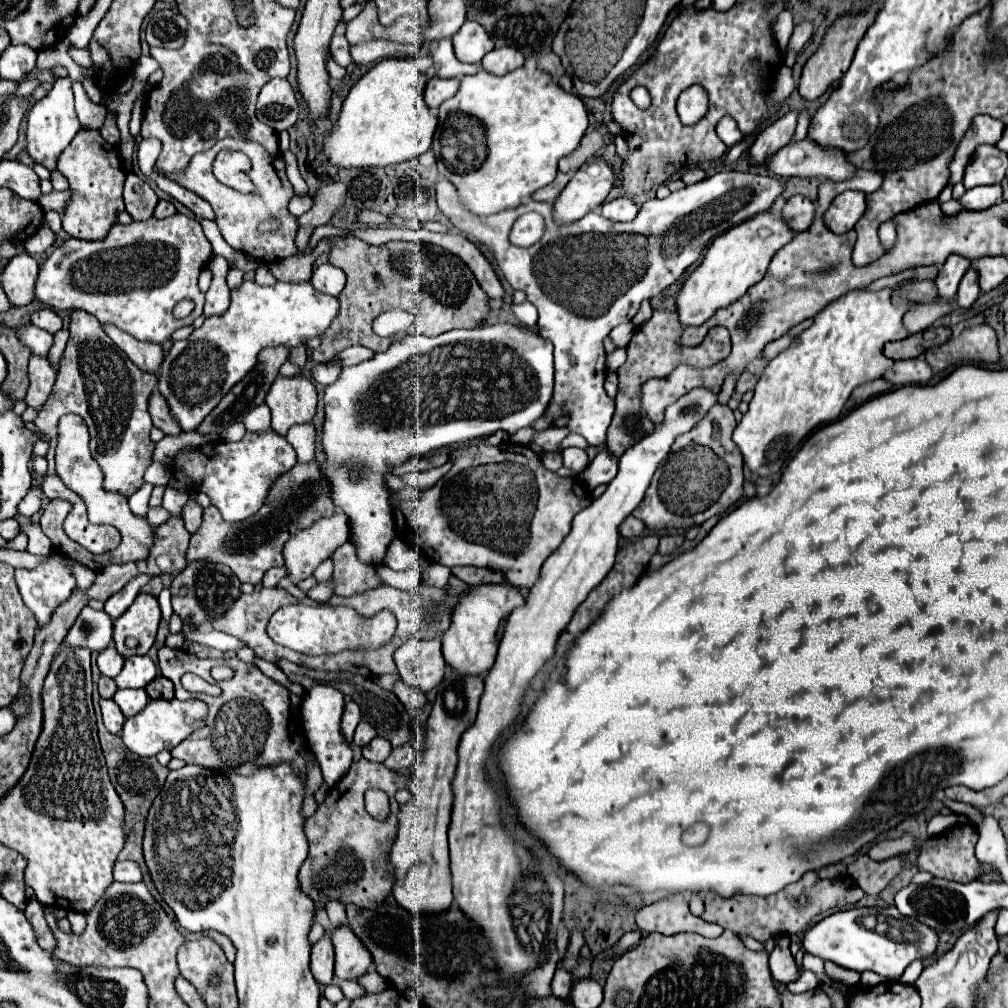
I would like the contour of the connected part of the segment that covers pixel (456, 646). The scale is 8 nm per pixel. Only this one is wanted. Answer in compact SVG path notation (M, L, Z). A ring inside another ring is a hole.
M485 584L477 586L473 592L461 598L457 612L453 612L453 624L443 636L443 658L445 662L463 676L483 676L493 666L497 656L497 630L501 622L519 606L525 604L525 598L511 584Z

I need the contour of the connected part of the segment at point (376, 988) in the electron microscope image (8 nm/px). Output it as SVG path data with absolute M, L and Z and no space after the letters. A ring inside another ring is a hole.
M371 966L363 976L359 976L357 982L359 982L361 986L365 986L367 992L373 992L373 994L375 994L375 992L381 992L381 990L387 988L387 982L377 974L375 966Z

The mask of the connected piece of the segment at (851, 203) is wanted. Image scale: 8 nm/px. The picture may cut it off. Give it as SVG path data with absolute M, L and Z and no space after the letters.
M847 190L839 194L825 212L825 224L829 226L831 232L845 234L859 222L865 208L867 208L867 194L859 190Z

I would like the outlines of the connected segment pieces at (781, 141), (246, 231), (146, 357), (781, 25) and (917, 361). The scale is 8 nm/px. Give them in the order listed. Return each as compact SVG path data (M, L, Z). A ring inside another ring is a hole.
M789 112L789 114L781 116L777 122L773 122L771 126L767 126L757 136L755 144L749 150L753 164L765 162L773 152L777 152L779 148L783 148L785 144L791 142L791 138L795 134L795 126L797 126L797 116L799 116L797 112Z
M225 138L225 140L219 140L207 152L201 152L197 156L193 156L193 160L189 162L189 168L185 172L181 172L179 176L173 176L171 180L179 182L181 186L185 186L187 190L195 192L197 196L203 196L211 204L221 236L235 250L243 250L243 252L255 256L259 262L265 262L265 264L297 254L295 236L297 236L299 224L297 224L297 218L287 208L287 204L289 204L291 196L293 196L293 186L287 180L285 162L283 162L281 154L279 156L269 156L269 152L265 152L255 142ZM227 148L237 148L239 152L249 156L251 166L253 166L251 172L249 172L249 178L255 184L255 192L253 194L243 194L239 190L233 190L233 188L221 184L213 176L213 160L215 160L215 156L221 150L227 150ZM263 220L277 220L279 228L273 230L273 232L259 232L259 224Z
M105 328L107 336L131 358L131 362L141 368L143 372L153 372L155 376L159 376L161 364L165 360L165 352L159 344L145 344L133 336L127 336L125 332L121 332L119 328Z
M791 10L781 12L781 20L777 20L777 28L775 28L777 44L781 44L781 50L787 48L789 38L791 38L791 34L793 34L793 28L795 28L795 24L793 24L793 14L791 14Z
M921 356L919 358L911 358L911 360L897 360L893 364L893 368L883 378L893 382L895 386L927 384L931 380L931 366Z

